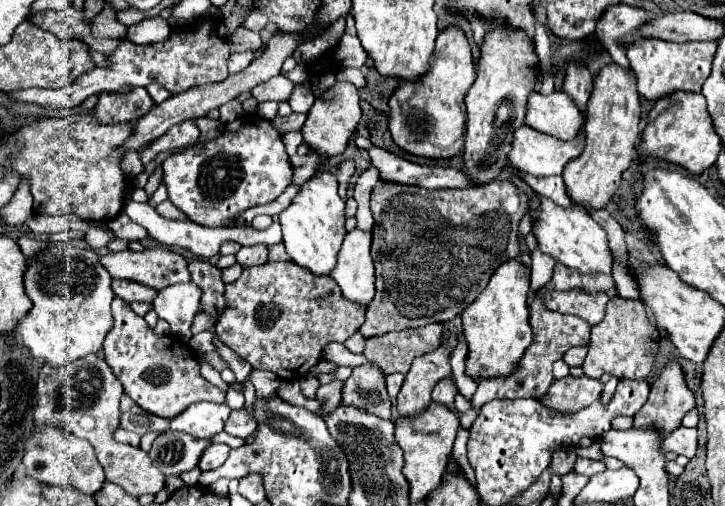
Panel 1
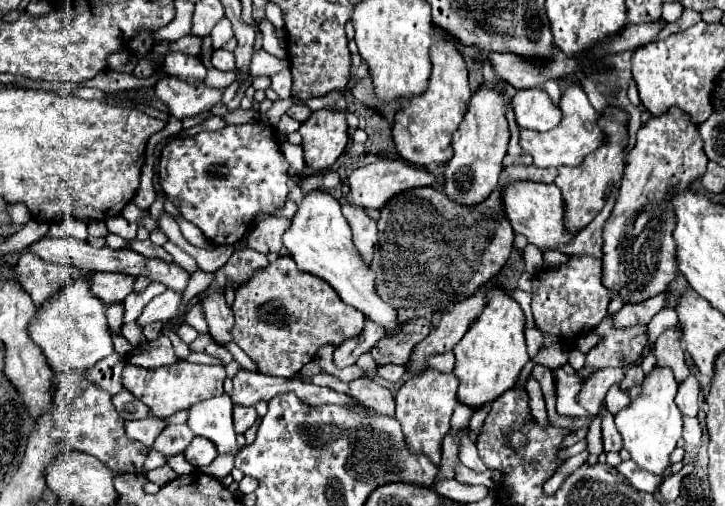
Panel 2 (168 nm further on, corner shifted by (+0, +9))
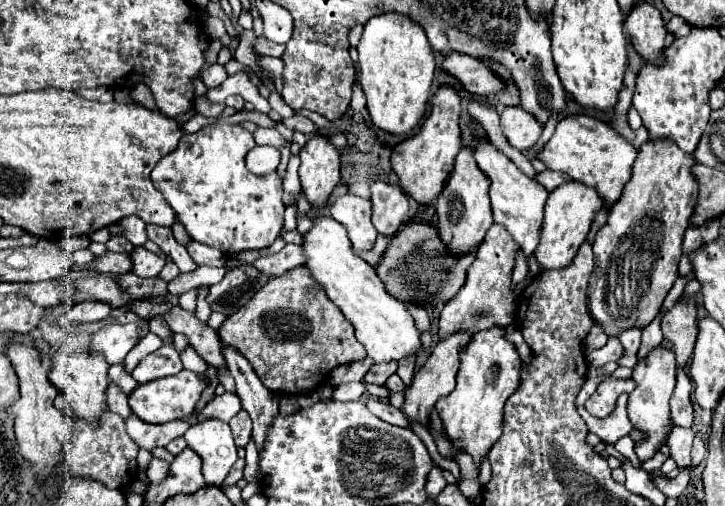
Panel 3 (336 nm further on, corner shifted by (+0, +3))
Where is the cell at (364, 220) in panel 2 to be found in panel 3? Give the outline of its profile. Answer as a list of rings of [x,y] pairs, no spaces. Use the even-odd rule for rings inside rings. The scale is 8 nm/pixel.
[[[354,194],[338,196],[330,208],[330,214],[334,220],[346,226],[356,254],[364,254],[374,248],[378,232],[370,220],[370,200],[358,198]]]

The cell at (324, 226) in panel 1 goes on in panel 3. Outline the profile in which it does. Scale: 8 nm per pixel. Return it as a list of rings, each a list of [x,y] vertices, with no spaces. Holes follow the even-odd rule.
[[[316,216],[312,220],[312,230],[302,234],[302,254],[306,256],[304,266],[324,288],[326,296],[352,322],[358,342],[366,348],[374,362],[402,360],[408,354],[418,354],[420,332],[414,324],[414,318],[402,302],[394,300],[394,296],[386,292],[376,270],[358,254],[354,254],[344,224],[336,222],[332,216]]]

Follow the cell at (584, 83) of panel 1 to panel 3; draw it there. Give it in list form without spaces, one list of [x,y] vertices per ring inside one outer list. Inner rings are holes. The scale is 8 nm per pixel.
[[[568,114],[558,120],[556,132],[536,154],[536,158],[544,162],[548,170],[564,172],[586,186],[594,186],[604,198],[604,204],[612,206],[630,180],[630,170],[636,154],[638,152],[632,144],[628,144],[618,132],[608,128],[598,118],[592,118],[588,114]]]

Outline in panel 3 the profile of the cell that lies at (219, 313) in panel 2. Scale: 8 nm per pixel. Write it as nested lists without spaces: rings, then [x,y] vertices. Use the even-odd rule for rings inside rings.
[[[222,344],[222,356],[226,360],[226,366],[230,368],[234,380],[236,380],[236,392],[242,400],[242,408],[250,414],[254,422],[252,438],[262,448],[262,440],[266,434],[266,428],[270,426],[270,420],[274,418],[274,412],[278,412],[278,398],[274,392],[270,392],[262,380],[256,376],[248,360],[232,346]]]

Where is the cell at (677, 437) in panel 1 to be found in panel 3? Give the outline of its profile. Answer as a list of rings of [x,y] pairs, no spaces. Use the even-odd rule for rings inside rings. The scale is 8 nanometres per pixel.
[[[674,426],[670,432],[670,458],[676,460],[678,468],[688,468],[690,466],[690,448],[694,442],[694,430],[692,428],[682,428]]]

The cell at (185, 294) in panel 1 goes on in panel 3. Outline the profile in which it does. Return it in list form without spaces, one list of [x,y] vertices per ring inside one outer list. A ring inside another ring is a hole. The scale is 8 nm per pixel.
[[[130,322],[124,326],[106,324],[92,334],[92,352],[104,352],[108,364],[122,362],[126,354],[138,344],[140,322]]]

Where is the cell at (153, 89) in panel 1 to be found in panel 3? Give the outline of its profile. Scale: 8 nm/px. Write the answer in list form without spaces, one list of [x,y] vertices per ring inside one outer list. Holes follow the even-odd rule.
[[[238,72],[238,74],[234,74],[234,76],[228,76],[218,88],[210,88],[210,90],[206,92],[206,98],[208,98],[210,102],[224,102],[224,100],[226,100],[228,96],[232,96],[232,94],[240,94],[244,100],[252,102],[258,112],[264,112],[264,114],[270,112],[268,100],[260,96],[258,88],[254,88],[254,84],[250,82],[250,78],[248,78],[246,72]]]

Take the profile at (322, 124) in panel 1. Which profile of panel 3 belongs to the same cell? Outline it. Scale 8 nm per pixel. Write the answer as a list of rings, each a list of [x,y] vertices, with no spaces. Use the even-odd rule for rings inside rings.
[[[312,134],[300,150],[300,182],[312,206],[322,208],[340,182],[340,150],[324,134]]]

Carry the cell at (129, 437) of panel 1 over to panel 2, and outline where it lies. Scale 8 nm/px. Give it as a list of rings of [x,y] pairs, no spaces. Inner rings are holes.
[[[146,416],[146,418],[140,418],[140,420],[126,422],[126,434],[128,434],[128,438],[138,440],[138,442],[142,442],[148,448],[154,444],[154,440],[158,438],[158,434],[164,428],[166,428],[166,422],[156,418],[156,416]]]

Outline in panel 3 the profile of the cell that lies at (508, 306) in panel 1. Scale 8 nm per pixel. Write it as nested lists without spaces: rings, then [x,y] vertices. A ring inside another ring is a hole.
[[[494,326],[482,332],[476,332],[472,340],[460,350],[460,370],[454,392],[448,398],[438,400],[438,414],[444,422],[446,434],[450,436],[454,448],[462,448],[472,454],[474,462],[480,466],[480,460],[488,454],[490,446],[502,434],[502,408],[508,396],[520,386],[520,354],[512,342],[506,340],[506,328]]]

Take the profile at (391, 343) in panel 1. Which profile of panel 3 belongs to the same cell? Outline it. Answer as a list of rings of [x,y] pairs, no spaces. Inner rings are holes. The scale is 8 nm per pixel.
[[[392,360],[392,362],[382,362],[382,364],[374,364],[370,370],[368,370],[368,374],[364,376],[364,380],[366,382],[372,382],[372,384],[384,384],[386,382],[386,378],[390,376],[390,374],[394,374],[398,370],[398,364]]]

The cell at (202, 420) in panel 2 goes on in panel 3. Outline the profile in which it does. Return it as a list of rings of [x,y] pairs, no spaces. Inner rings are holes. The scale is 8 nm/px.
[[[210,418],[192,424],[184,434],[188,446],[202,458],[202,474],[206,484],[220,486],[228,470],[238,460],[236,444],[230,426],[222,420]]]

